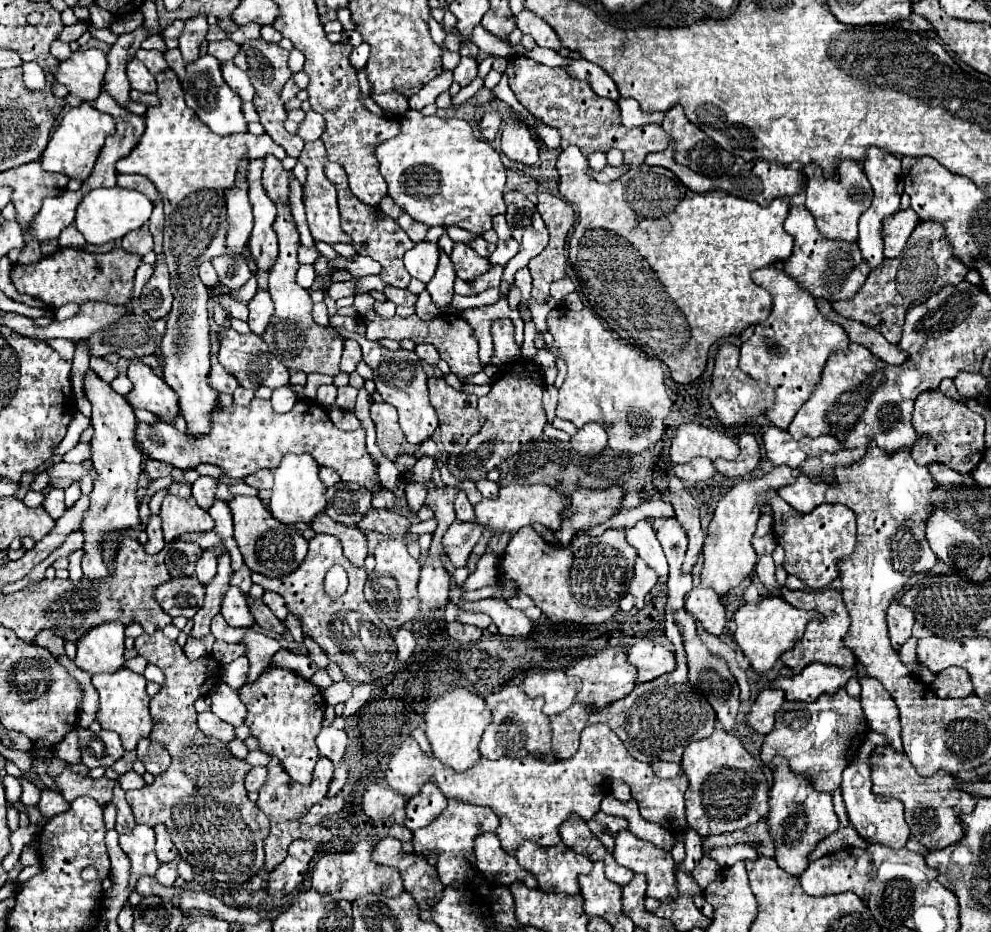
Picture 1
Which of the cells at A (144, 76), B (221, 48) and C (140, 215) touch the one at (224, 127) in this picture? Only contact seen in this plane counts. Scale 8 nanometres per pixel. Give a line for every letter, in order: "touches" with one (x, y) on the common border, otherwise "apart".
A: apart
B: touches (215, 57)
C: apart

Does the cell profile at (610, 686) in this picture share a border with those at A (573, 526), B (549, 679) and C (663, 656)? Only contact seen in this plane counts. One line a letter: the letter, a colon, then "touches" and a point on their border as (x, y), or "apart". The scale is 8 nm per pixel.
A: apart
B: touches (578, 679)
C: touches (632, 665)

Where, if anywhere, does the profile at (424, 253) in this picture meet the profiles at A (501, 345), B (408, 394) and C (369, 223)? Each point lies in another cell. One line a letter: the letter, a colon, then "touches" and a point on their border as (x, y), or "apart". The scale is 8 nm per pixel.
A: apart
B: apart
C: touches (403, 261)

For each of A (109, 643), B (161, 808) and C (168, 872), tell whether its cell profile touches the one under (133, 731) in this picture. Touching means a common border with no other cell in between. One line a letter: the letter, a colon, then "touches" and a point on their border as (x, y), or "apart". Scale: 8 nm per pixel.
A: touches (109, 672)
B: touches (151, 716)
C: apart

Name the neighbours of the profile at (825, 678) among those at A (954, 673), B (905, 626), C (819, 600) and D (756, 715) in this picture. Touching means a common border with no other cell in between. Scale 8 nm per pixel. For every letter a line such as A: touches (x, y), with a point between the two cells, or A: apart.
A: apart
B: apart
C: touches (822, 663)
D: touches (780, 689)

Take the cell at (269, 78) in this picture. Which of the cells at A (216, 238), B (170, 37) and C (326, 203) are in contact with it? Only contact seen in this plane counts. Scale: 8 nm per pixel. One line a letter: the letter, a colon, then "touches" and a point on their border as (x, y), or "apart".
A: touches (276, 142)
B: apart
C: touches (302, 150)

